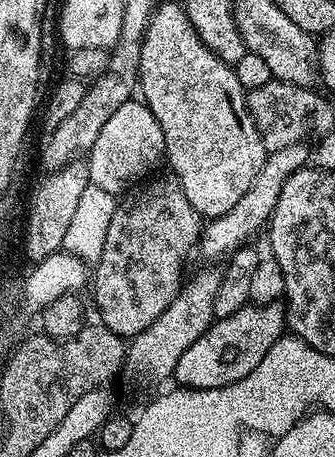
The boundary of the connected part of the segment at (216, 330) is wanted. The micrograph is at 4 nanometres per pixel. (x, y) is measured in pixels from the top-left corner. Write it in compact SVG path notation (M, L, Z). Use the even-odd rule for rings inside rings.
M283 304L275 305L243 305L234 315L221 317L213 321L207 329L178 359L178 367L174 374L177 386L185 389L217 389L230 387L230 383L238 383L262 363L262 358L278 339L286 333L286 309Z

